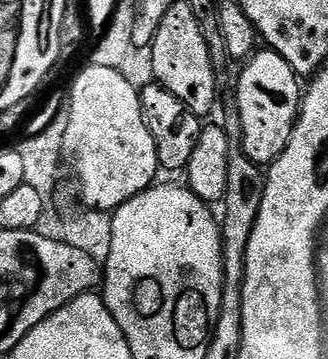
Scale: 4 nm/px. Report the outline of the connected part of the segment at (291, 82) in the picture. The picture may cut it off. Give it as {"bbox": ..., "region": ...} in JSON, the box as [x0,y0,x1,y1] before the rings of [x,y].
{"bbox":[236,50,304,166],"region":[[[269,50],[255,51],[241,68],[236,105],[243,123],[243,152],[254,165],[269,166],[288,146],[288,138],[292,138],[304,88],[292,66],[280,54]]]}

